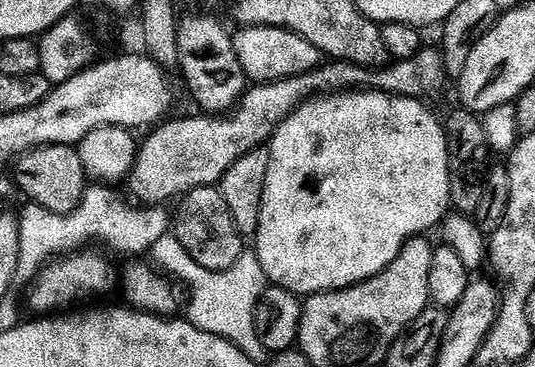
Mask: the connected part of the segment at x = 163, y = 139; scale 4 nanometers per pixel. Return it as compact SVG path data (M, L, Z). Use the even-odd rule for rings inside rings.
M299 76L251 85L242 96L233 116L199 116L200 118L178 118L175 122L163 121L157 128L151 129L146 142L144 138L141 143L132 180L180 180L198 182L202 186L221 183L222 177L230 171L232 164L236 164L236 160L240 160L248 152L265 147L277 132L278 125L307 101L311 93L310 80L309 77Z

